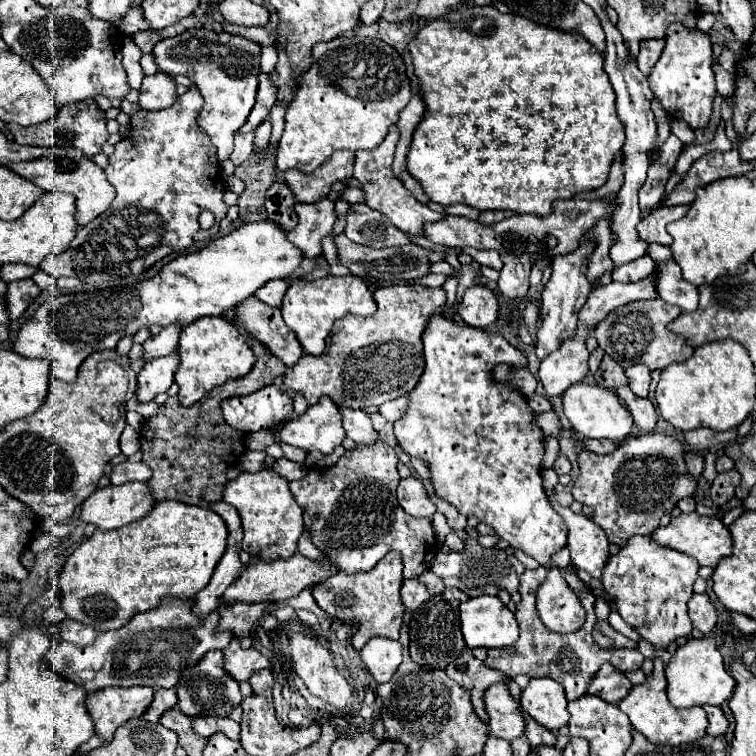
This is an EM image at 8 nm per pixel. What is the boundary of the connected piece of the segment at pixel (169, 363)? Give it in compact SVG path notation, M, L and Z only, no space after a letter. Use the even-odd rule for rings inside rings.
M176 351L172 355L146 363L142 371L138 373L138 391L136 391L138 401L148 403L152 401L154 395L164 393L174 383L174 373L178 365L180 361L178 361Z

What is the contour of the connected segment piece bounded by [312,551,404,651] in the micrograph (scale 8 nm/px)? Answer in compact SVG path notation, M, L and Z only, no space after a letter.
M390 553L380 563L376 563L374 569L366 573L356 573L356 575L346 575L346 573L336 573L324 583L314 585L312 595L316 603L334 619L340 621L356 621L356 633L352 637L354 649L362 649L364 643L368 643L372 637L388 637L388 639L398 639L400 625L402 625L402 615L404 607L400 603L400 585L402 585L402 559L398 553Z

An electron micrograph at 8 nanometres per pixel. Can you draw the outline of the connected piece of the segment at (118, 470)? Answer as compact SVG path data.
M124 461L124 463L118 463L112 469L110 481L114 485L124 485L124 483L130 483L130 481L148 481L150 475L152 475L152 471L148 469L146 463L130 463L130 461Z

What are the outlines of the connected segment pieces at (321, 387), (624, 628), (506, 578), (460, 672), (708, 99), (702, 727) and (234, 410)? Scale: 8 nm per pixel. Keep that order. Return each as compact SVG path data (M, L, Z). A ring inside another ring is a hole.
M388 285L380 287L374 293L378 303L378 311L370 317L342 317L334 323L328 339L326 351L320 357L312 357L316 361L306 361L306 355L290 367L284 375L284 385L292 391L302 391L306 401L314 405L322 395L328 395L336 405L350 407L350 409L366 409L370 405L382 405L386 401L398 399L414 389L422 371L424 371L424 355L422 355L422 331L438 308L447 301L446 292L442 287L431 288L422 285Z
M617 610L611 611L609 615L609 623L615 630L617 630L618 632L620 632L621 634L623 634L624 636L628 637L629 639L635 642L638 642L639 639L641 638L636 629L628 625L622 619L620 614L618 614Z
M466 529L470 535L470 541L466 543L466 549L462 553L442 553L438 551L436 557L432 559L432 571L444 581L446 587L458 587L460 591L468 593L470 597L478 597L478 595L496 595L498 589L506 589L506 591L514 591L518 587L518 575L514 571L514 567L508 563L508 555L504 549L498 547L482 547L478 543L478 531L476 529Z
M470 649L462 651L462 655L458 659L454 659L448 667L446 667L446 675L460 683L468 693L470 693L470 699L472 699L472 705L474 705L474 711L476 715L486 723L488 721L488 715L484 711L484 701L482 701L482 695L484 691L492 685L492 683L498 683L498 681L504 681L508 679L508 675L502 675L500 671L492 669L492 667L484 667L484 661L478 661L472 657Z
M680 23L668 27L664 51L654 65L648 83L654 97L662 103L672 119L682 119L690 129L702 129L708 125L712 115L712 101L716 95L716 81L712 71L712 43L706 33L688 29Z
M654 657L654 673L646 677L642 685L634 685L632 691L618 703L618 707L628 715L632 727L640 731L648 741L660 745L682 745L702 739L706 735L706 711L702 707L692 709L674 709L666 697L666 677L664 663L660 657Z
M266 385L244 397L230 397L222 403L224 421L242 431L254 433L282 423L292 413L292 399L276 385Z

